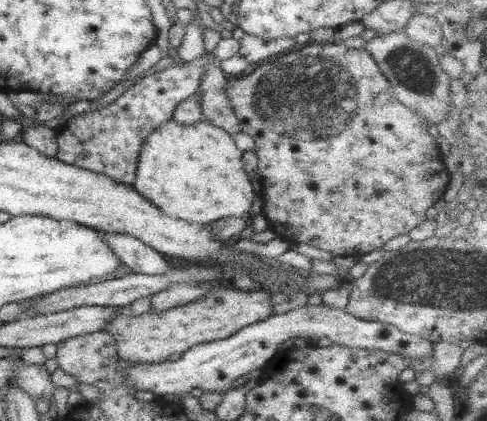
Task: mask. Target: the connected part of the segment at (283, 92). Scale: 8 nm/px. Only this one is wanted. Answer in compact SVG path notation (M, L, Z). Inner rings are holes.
M335 40L331 43L305 45L293 53L284 54L279 59L264 62L245 77L227 81L228 105L237 117L241 132L249 135L254 142L251 150L257 157L256 173L259 175L261 185L258 195L263 202L262 214L276 237L286 240L290 245L297 243L312 245L332 256L359 257L369 251L378 250L388 239L406 234L422 223L423 219L427 219L424 211L443 197L450 175L444 169L444 164L440 163L442 155L434 141L435 138L428 134L427 121L415 111L401 105L391 91L390 84L365 49L346 48Z

